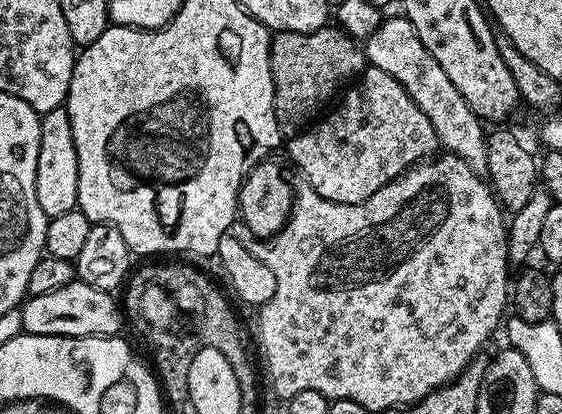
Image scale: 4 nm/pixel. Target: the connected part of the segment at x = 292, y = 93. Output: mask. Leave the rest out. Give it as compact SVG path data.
M333 24L320 26L306 34L286 30L274 33L269 44L269 55L275 92L275 120L285 136L299 134L306 129L367 65L364 49Z

